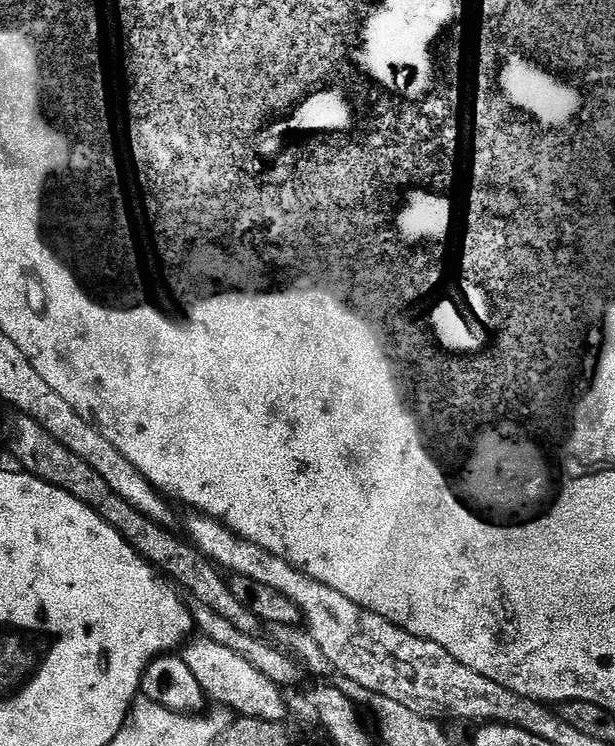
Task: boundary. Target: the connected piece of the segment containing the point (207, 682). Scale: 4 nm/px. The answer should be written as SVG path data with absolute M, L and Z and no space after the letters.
M200 636L183 647L182 655L187 666L193 671L194 678L198 679L198 684L211 701L214 699L228 706L242 718L253 717L256 720L278 722L287 719L285 716L288 708L283 691L240 654Z

